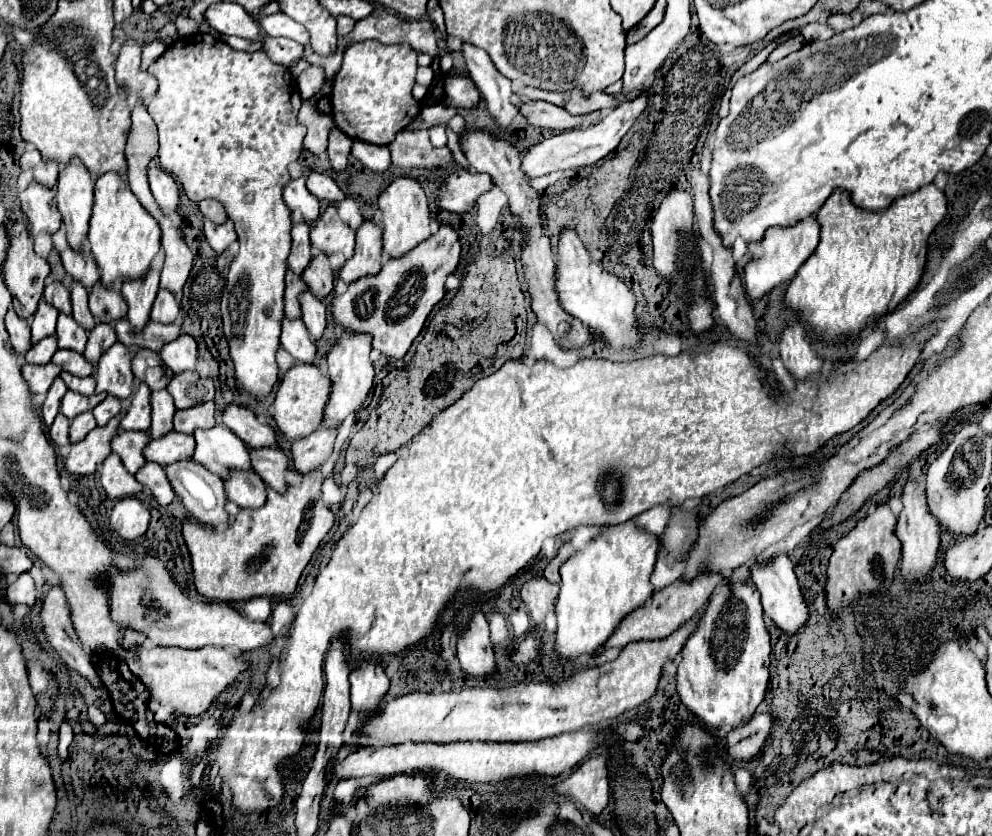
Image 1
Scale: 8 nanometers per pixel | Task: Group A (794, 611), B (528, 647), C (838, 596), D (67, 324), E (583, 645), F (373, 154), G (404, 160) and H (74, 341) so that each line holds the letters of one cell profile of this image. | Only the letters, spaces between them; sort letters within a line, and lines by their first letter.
A
B
C
D H
E
F
G

